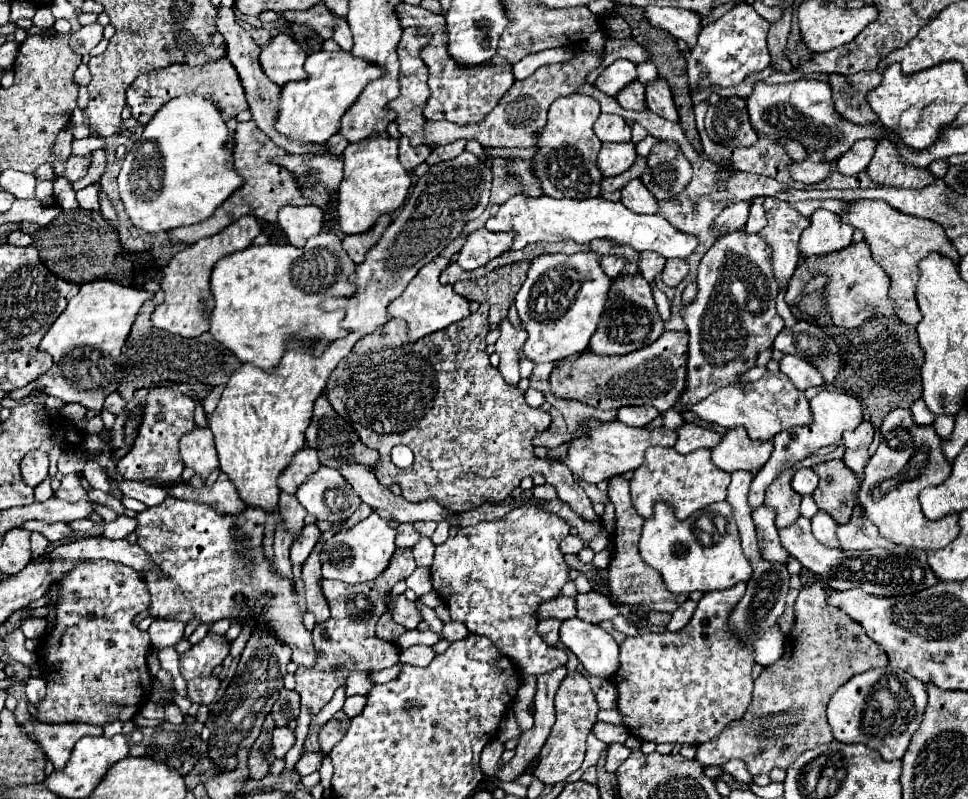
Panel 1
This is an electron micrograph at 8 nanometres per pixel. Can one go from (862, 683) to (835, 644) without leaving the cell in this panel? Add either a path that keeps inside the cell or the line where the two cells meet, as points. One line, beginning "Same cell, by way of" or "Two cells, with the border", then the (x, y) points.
Two cells, with the border (834, 739), (826, 717), (826, 709), (835, 692), (843, 684), (851, 680), (853, 676), (868, 672), (873, 668), (889, 665)

